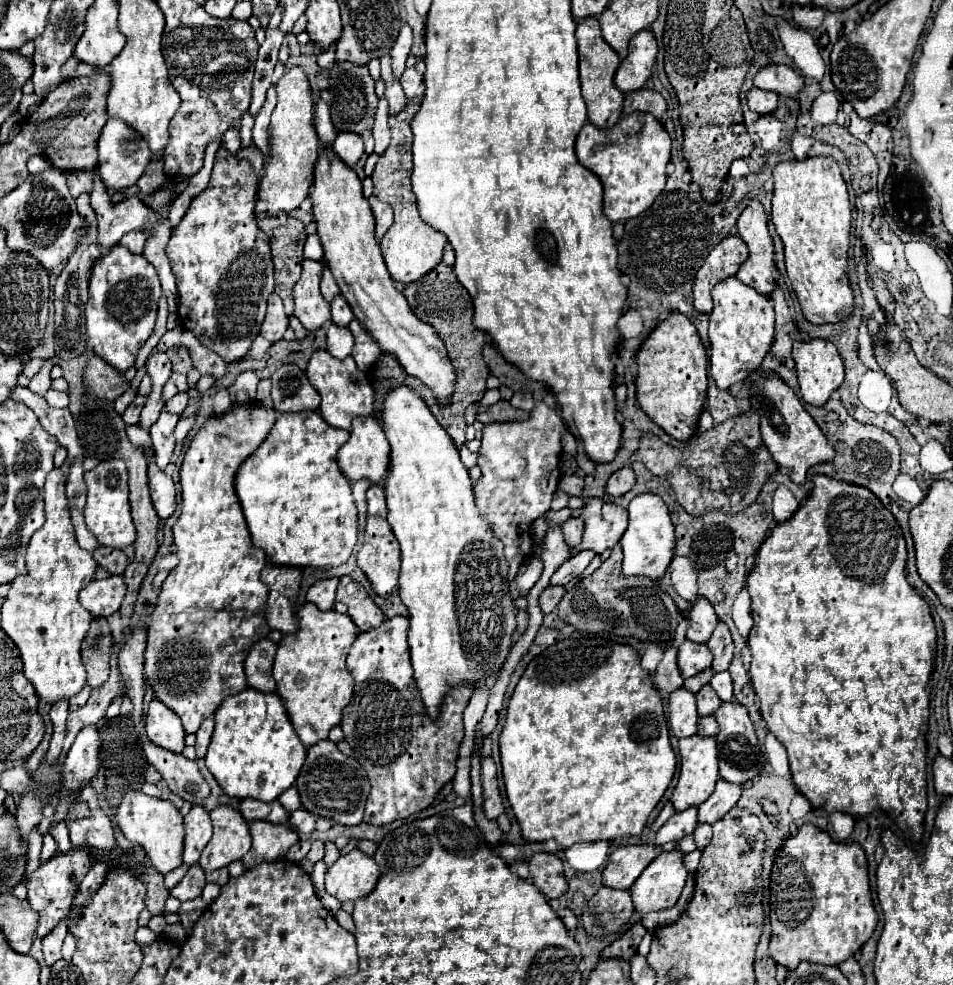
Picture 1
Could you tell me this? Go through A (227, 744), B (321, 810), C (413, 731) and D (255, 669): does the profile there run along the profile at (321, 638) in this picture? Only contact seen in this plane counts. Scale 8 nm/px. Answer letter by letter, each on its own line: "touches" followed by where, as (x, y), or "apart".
A: touches (290, 720)
B: touches (317, 742)
C: touches (352, 678)
D: touches (272, 668)

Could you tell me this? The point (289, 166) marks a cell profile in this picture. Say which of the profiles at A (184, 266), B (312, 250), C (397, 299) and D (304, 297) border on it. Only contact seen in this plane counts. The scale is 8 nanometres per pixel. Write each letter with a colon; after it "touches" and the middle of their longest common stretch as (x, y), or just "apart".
A: touches (258, 187)
B: apart
C: touches (313, 172)
D: apart

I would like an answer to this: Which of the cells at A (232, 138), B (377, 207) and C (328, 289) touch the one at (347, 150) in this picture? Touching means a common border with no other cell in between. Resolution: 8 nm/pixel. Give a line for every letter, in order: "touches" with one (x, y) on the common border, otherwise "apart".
A: apart
B: apart
C: apart

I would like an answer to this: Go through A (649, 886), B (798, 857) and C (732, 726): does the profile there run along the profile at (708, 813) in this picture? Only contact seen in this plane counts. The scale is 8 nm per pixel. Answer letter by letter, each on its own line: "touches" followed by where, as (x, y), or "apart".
A: apart
B: apart
C: touches (731, 782)

